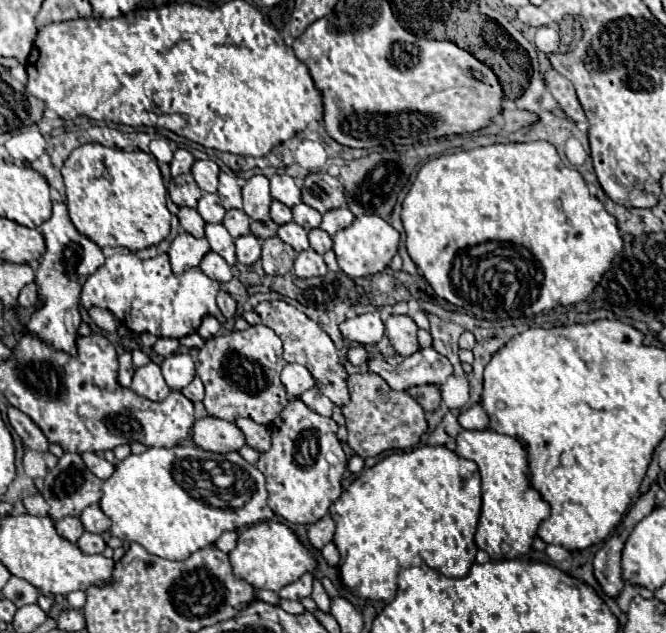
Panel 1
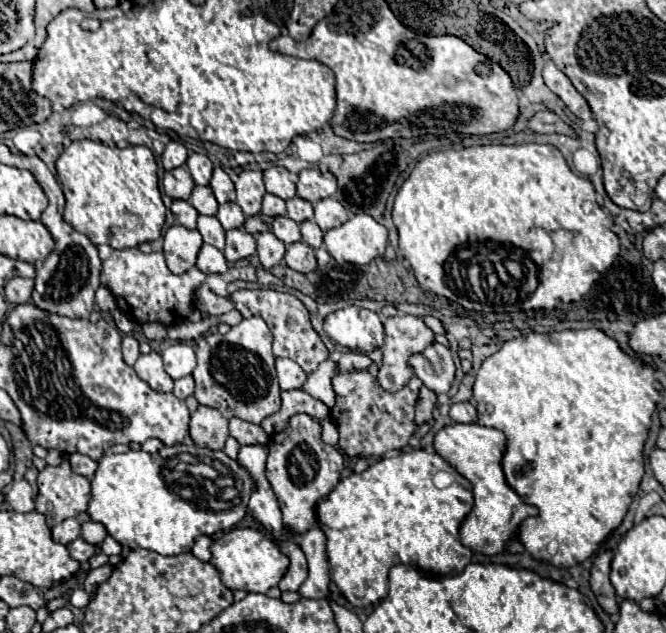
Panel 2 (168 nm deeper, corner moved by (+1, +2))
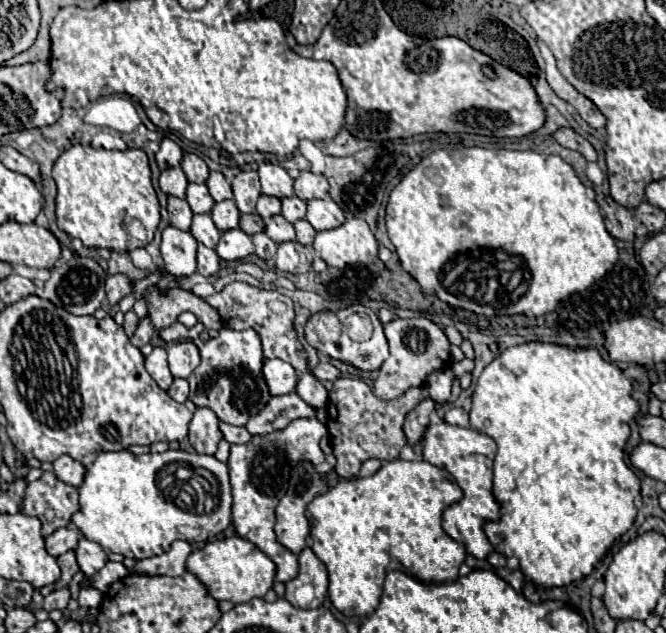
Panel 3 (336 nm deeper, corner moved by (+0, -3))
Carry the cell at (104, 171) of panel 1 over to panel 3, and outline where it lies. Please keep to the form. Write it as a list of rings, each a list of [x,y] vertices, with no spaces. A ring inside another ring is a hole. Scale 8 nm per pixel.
[[[72,146],[60,154],[60,158],[54,162],[52,178],[56,182],[58,194],[56,194],[56,218],[58,228],[64,230],[70,238],[78,238],[88,248],[106,248],[114,252],[128,252],[136,246],[144,246],[152,242],[154,232],[160,222],[160,204],[156,198],[156,192],[152,188],[150,180],[150,166],[148,156],[144,150],[128,148],[124,152],[120,150],[104,150],[104,148],[92,148],[92,146]],[[126,220],[138,220],[146,228],[146,240],[136,240],[128,236],[124,228]]]

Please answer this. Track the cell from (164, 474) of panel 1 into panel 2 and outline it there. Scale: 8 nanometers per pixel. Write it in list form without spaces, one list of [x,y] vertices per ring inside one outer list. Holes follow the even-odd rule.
[[[167,447],[157,453],[145,453],[145,451],[127,451],[127,453],[109,453],[99,459],[99,469],[95,477],[91,479],[91,501],[89,501],[89,517],[93,521],[99,521],[105,525],[107,533],[119,541],[121,545],[127,545],[131,549],[143,547],[157,551],[159,555],[179,555],[191,551],[197,537],[203,535],[215,535],[225,533],[233,529],[249,511],[249,497],[255,491],[257,481],[241,467],[237,461],[229,459],[223,451],[211,451],[211,449],[197,449],[197,447]],[[179,453],[191,453],[197,457],[197,463],[213,469],[211,475],[203,475],[205,471],[199,469],[199,473],[193,471],[193,467],[171,467],[171,463],[177,461]],[[233,487],[235,493],[223,493],[223,489]]]

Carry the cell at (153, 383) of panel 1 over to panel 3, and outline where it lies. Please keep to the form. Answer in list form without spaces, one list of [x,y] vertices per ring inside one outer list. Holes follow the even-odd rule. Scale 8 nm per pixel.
[[[156,346],[150,356],[146,356],[146,370],[148,374],[158,382],[162,390],[168,390],[172,384],[172,374],[168,370],[168,360],[166,360],[166,350]]]

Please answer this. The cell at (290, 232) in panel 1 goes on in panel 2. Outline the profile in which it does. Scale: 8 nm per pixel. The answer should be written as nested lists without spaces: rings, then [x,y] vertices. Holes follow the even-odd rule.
[[[277,217],[277,219],[273,221],[271,231],[273,231],[275,237],[281,239],[285,245],[291,245],[291,243],[301,241],[301,229],[299,229],[299,223],[295,223],[295,221],[289,219],[289,217]]]

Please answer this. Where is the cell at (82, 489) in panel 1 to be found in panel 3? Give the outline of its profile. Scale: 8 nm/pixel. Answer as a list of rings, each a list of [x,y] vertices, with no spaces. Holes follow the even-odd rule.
[[[44,472],[36,482],[30,482],[26,486],[26,490],[24,490],[20,512],[26,514],[26,516],[32,516],[32,508],[34,508],[34,514],[42,522],[42,536],[50,536],[54,530],[68,526],[70,524],[70,516],[74,512],[78,512],[78,488],[60,482],[54,476],[54,472]]]

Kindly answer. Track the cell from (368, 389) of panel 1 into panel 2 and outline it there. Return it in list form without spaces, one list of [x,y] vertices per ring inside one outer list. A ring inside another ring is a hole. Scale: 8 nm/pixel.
[[[347,371],[333,377],[337,403],[331,409],[331,419],[339,429],[339,447],[349,457],[381,457],[389,451],[405,449],[415,433],[415,401],[421,381],[413,377],[401,391],[385,391],[369,371]]]

